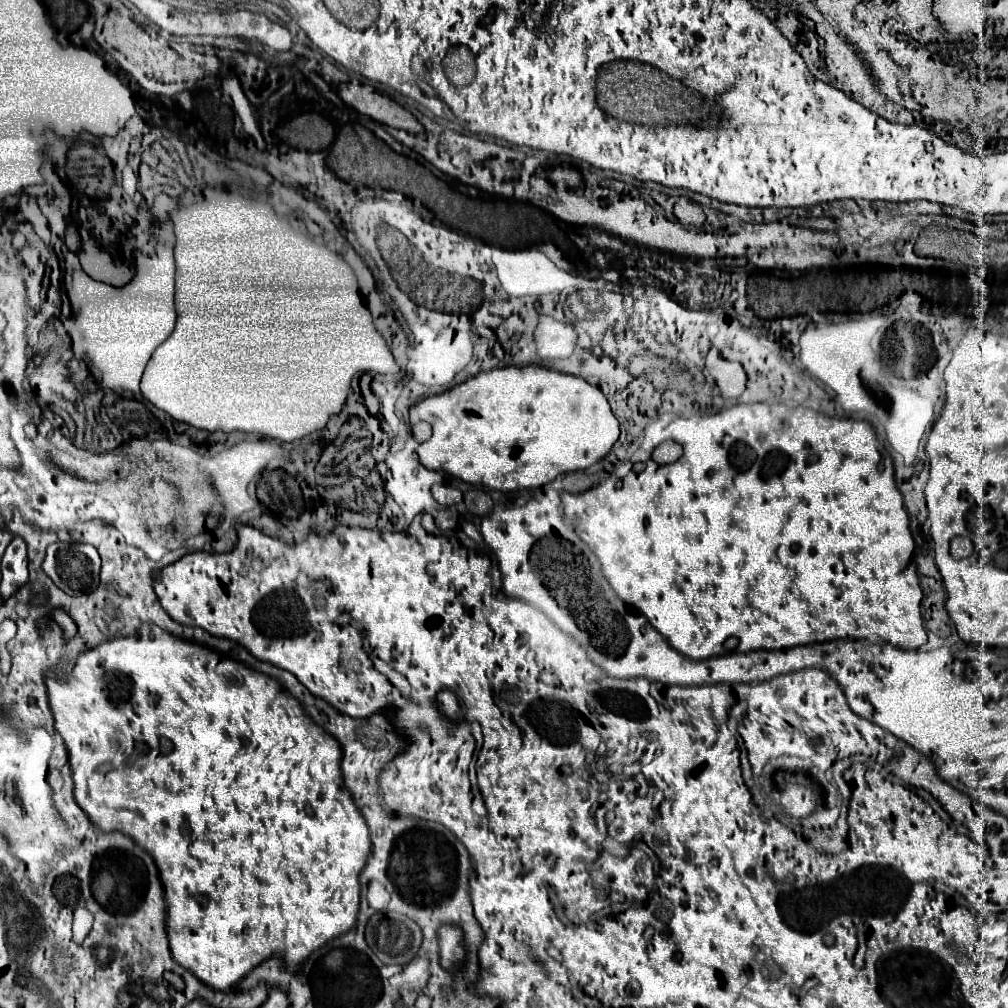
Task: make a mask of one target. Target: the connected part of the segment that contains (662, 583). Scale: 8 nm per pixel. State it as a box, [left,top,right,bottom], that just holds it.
[561,403,927,659]

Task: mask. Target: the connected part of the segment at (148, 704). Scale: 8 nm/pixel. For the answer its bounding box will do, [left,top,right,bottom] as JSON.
[45,623,371,989]

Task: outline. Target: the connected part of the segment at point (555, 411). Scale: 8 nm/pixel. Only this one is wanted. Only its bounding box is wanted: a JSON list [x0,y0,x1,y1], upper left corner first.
[409,365,619,491]

